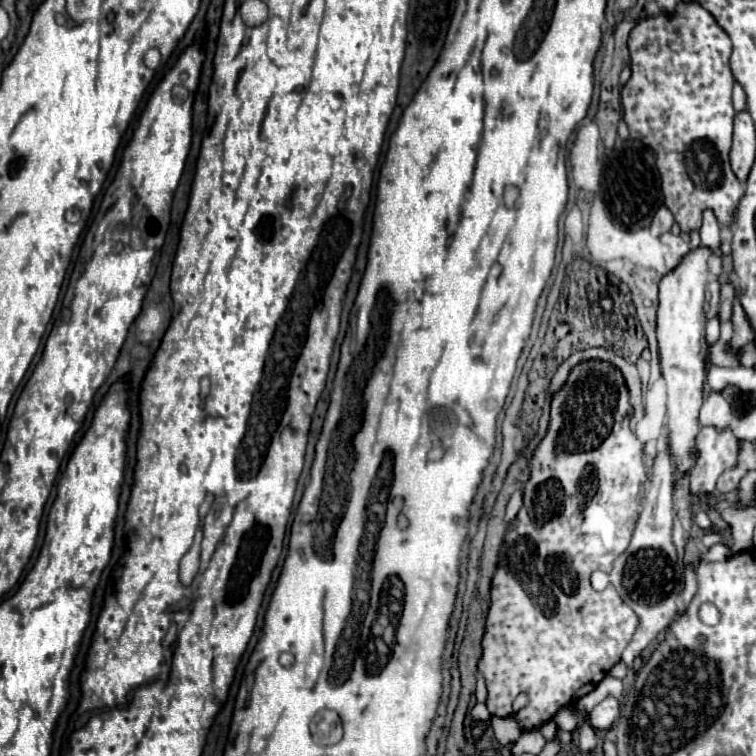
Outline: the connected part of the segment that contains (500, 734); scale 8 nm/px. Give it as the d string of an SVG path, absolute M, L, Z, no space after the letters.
M492 717L492 731L494 731L494 737L496 737L496 741L500 745L514 743L522 735L522 729L518 727L518 723L516 723L514 717L508 717L508 719Z

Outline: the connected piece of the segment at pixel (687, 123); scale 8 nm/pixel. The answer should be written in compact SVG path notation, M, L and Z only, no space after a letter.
M680 1L672 13L658 13L638 19L628 39L632 75L622 89L624 121L632 139L640 139L656 153L656 167L662 179L664 205L672 211L680 229L700 229L702 209L714 209L718 223L730 227L734 221L736 205L744 195L744 187L730 169L728 153L732 145L732 85L734 77L728 65L732 41L726 31L716 23L710 11L696 1Z

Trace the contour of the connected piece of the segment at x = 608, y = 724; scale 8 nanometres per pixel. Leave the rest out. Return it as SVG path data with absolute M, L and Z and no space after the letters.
M606 697L602 703L598 703L592 709L590 723L592 723L592 727L596 727L600 731L608 731L616 723L618 715L620 715L620 703L618 703L618 699L616 697Z

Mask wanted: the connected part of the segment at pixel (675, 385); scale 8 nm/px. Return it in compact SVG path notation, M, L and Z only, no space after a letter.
M710 247L690 249L676 269L666 273L660 279L658 293L658 319L656 333L660 345L660 367L662 377L668 389L668 445L676 467L680 473L686 473L694 465L694 439L698 435L698 411L702 407L702 381L706 379L704 355L706 345L706 317L704 317L704 291L708 281L708 257L712 255Z

